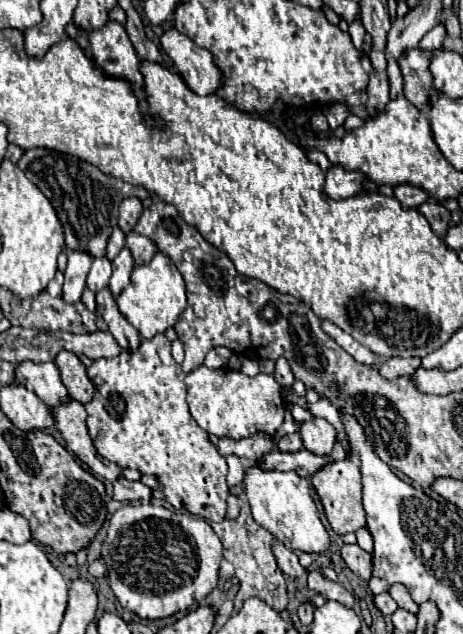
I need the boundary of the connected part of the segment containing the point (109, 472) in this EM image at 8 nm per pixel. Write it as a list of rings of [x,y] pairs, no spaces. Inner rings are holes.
[[[78,401],[60,403],[56,407],[50,407],[50,413],[54,415],[56,429],[68,443],[70,451],[74,451],[74,455],[82,463],[86,463],[94,475],[100,475],[108,481],[114,481],[120,477],[122,469],[118,465],[106,461],[104,457],[100,457],[98,451],[94,449],[88,429],[86,429],[86,411],[84,411],[82,403],[78,403]]]

